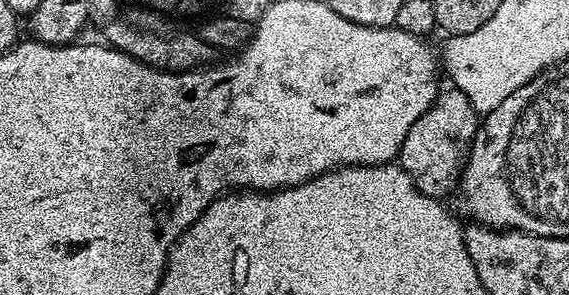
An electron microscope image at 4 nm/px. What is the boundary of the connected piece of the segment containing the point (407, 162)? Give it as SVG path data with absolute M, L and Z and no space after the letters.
M447 86L432 102L429 110L409 126L409 134L405 134L405 142L401 146L397 163L415 180L417 190L426 196L443 198L447 191L458 185L463 175L463 166L469 153L471 143L479 132L480 113L475 111L473 102L461 94L454 86Z

